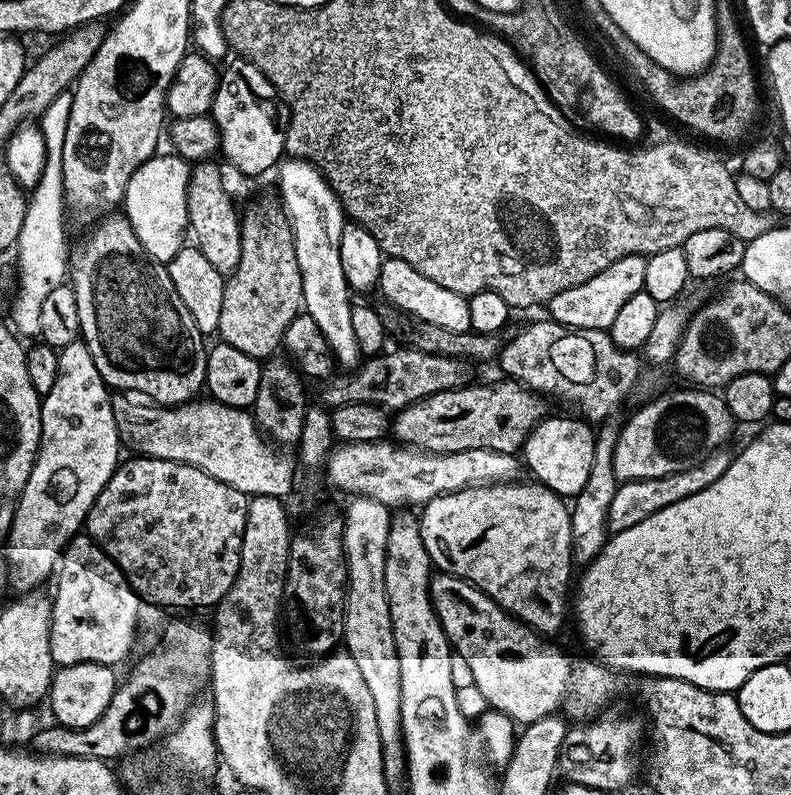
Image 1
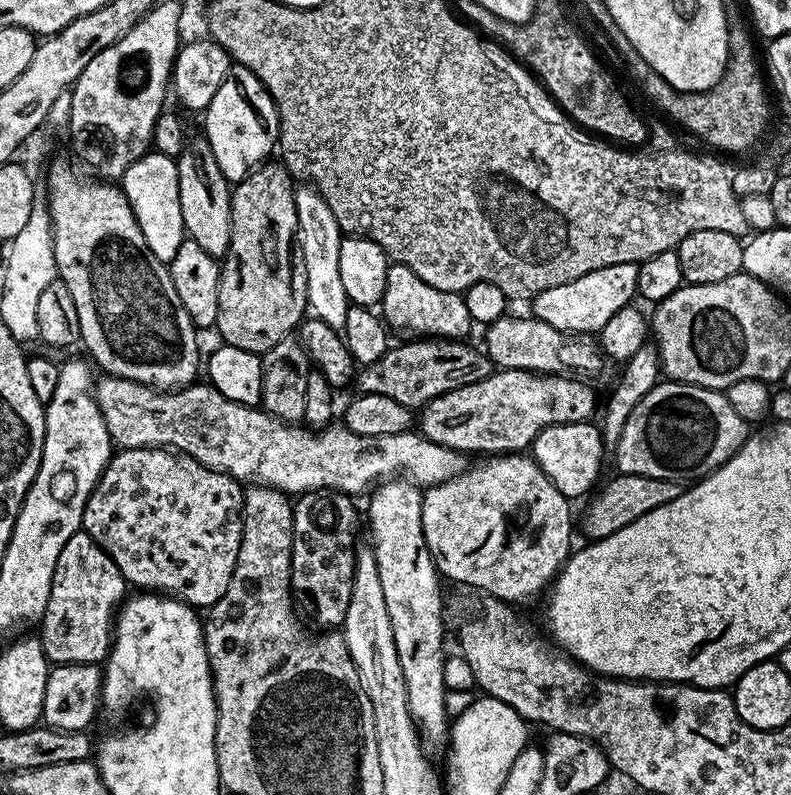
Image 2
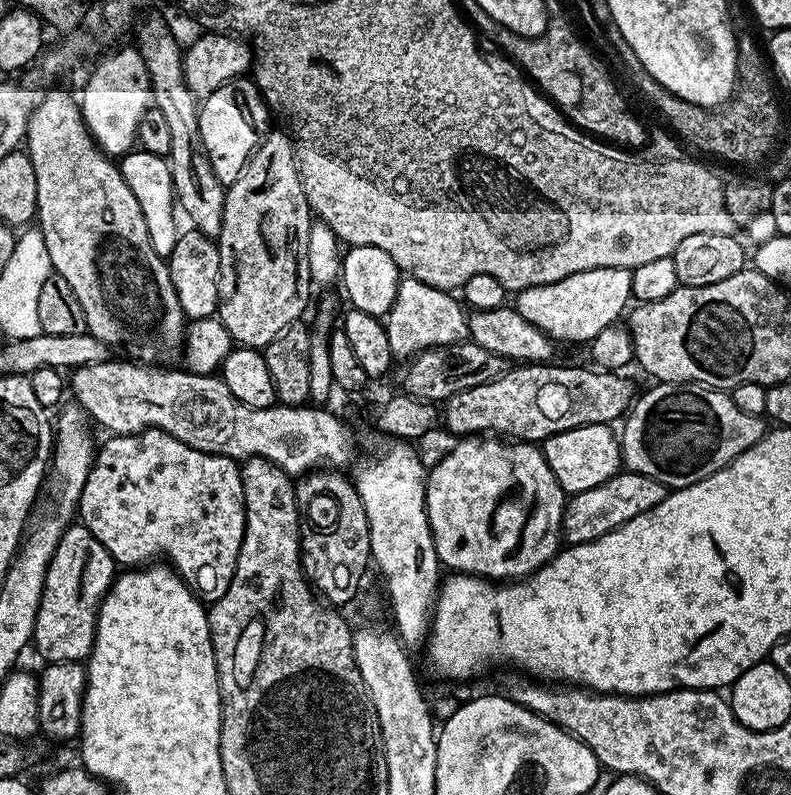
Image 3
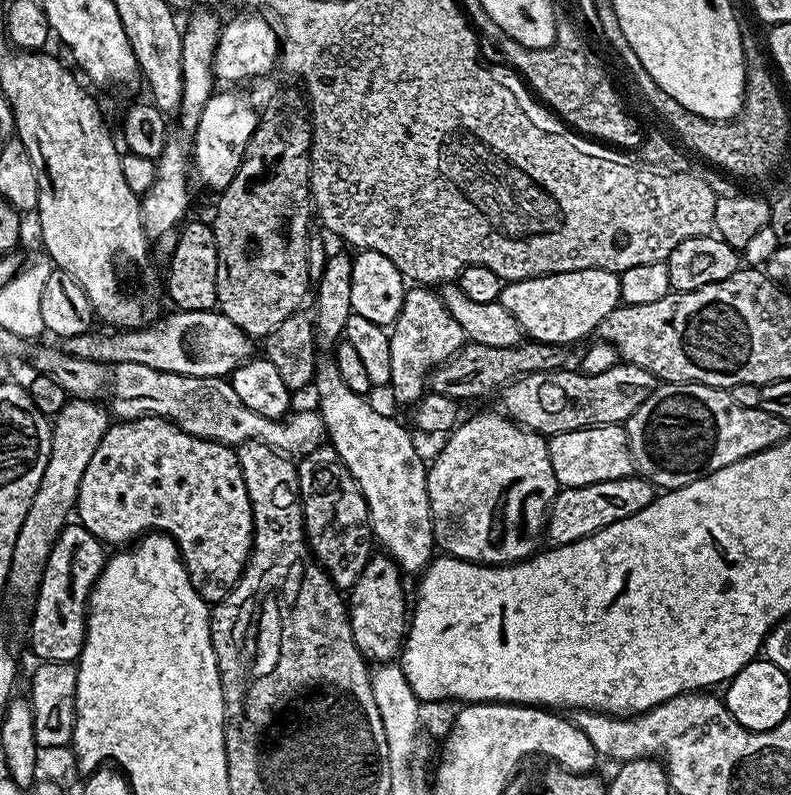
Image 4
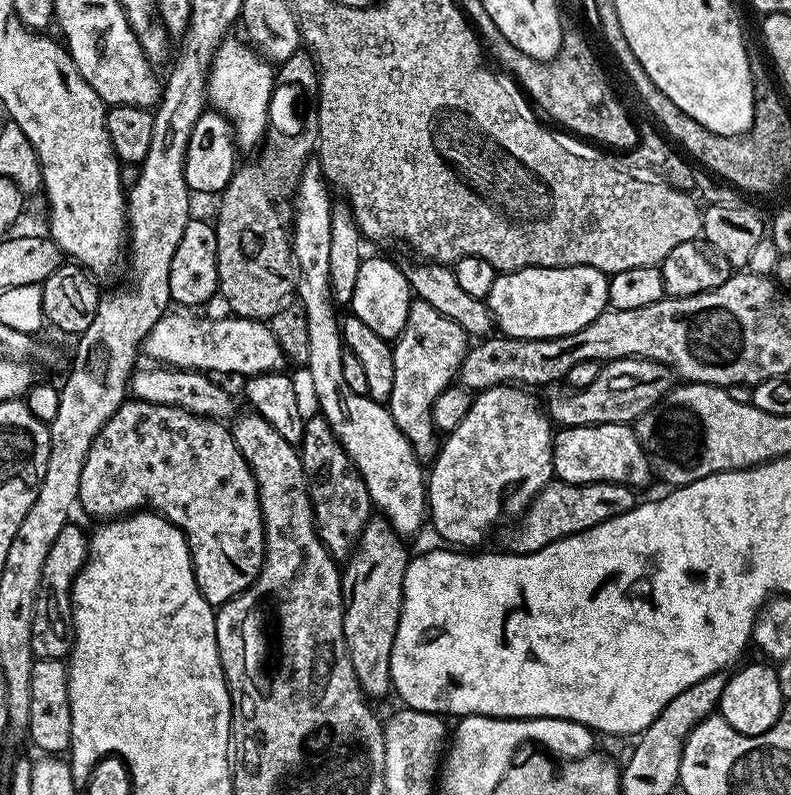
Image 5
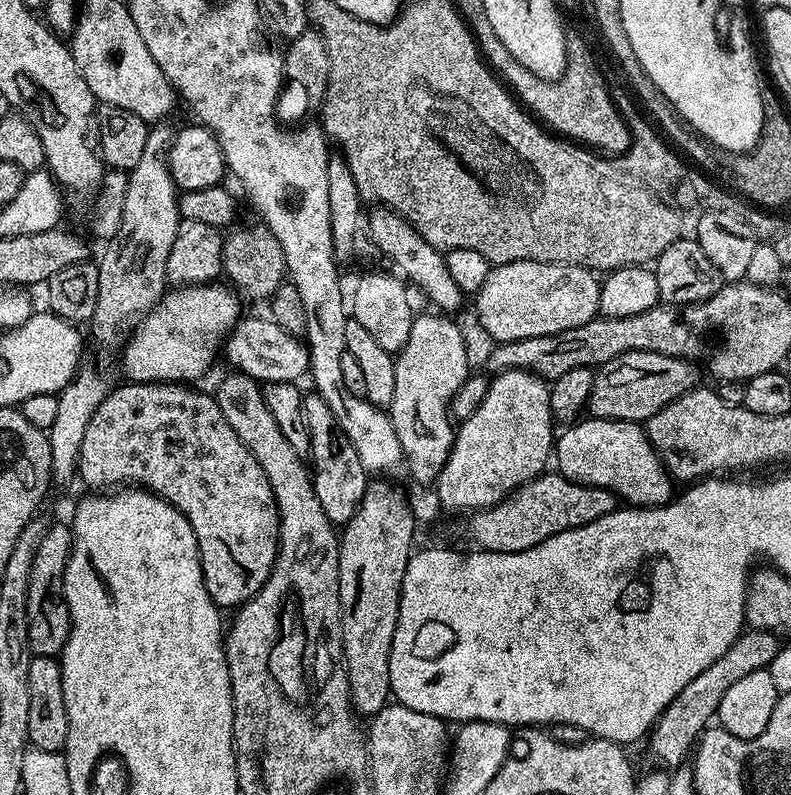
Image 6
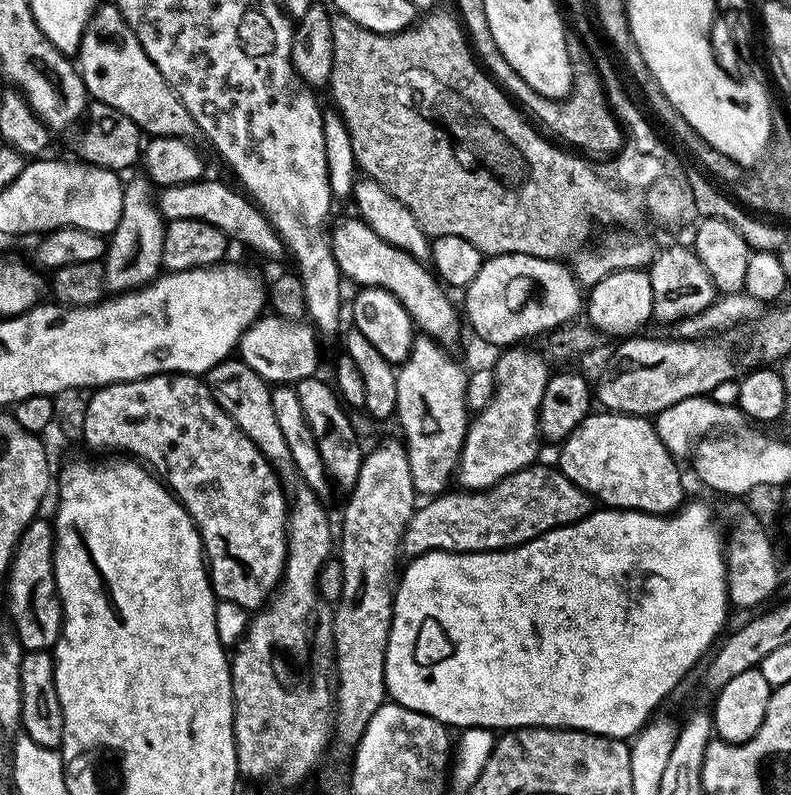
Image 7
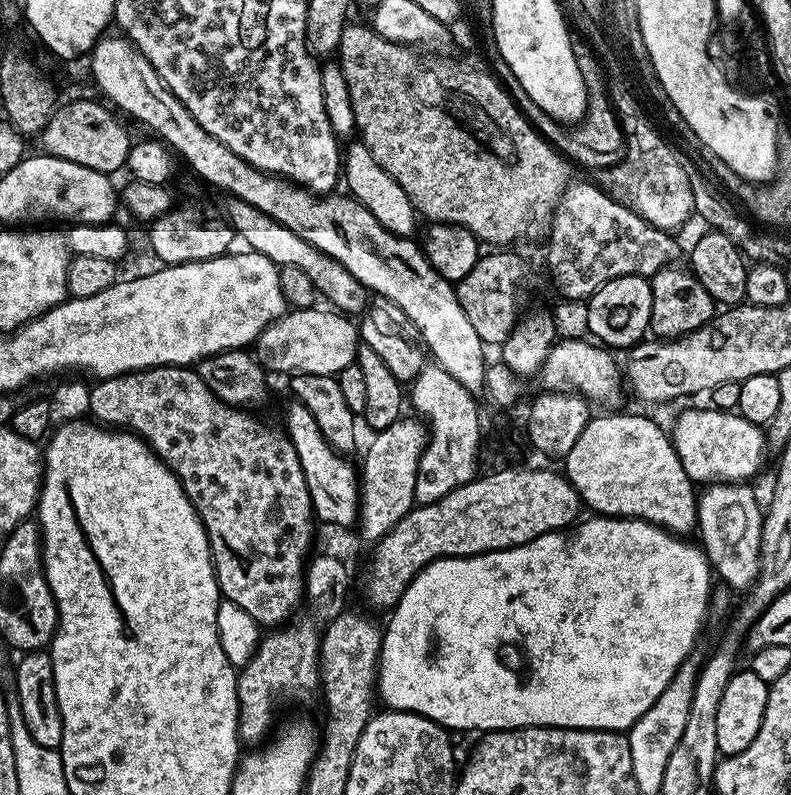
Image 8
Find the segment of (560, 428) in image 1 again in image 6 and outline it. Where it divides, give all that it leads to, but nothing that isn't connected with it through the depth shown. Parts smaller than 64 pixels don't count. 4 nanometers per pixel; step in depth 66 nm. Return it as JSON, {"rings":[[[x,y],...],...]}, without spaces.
{"rings":[[[587,419],[565,427],[568,429],[555,437],[554,464],[560,475],[578,484],[593,484],[610,490],[628,506],[655,508],[673,499],[674,481],[639,423]]]}

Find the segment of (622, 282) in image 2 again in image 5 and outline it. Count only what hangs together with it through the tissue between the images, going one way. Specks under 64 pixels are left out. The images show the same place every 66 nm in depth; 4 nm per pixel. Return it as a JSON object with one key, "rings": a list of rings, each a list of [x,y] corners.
{"rings":[[[566,266],[565,268],[523,268],[513,272],[501,272],[494,278],[494,286],[490,286],[490,294],[486,303],[492,311],[495,327],[503,335],[510,338],[558,338],[562,334],[574,334],[574,330],[582,330],[582,326],[590,326],[598,314],[609,307],[608,282],[609,273],[598,270],[594,266]]]}

